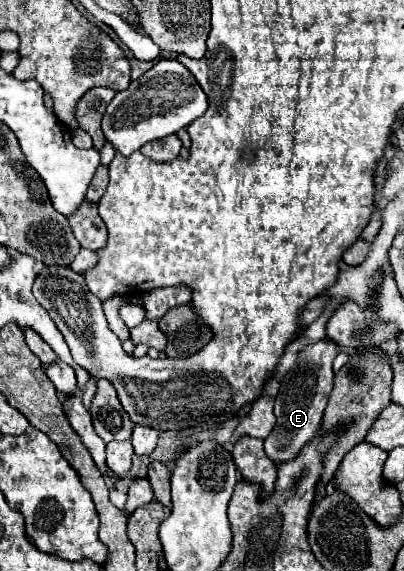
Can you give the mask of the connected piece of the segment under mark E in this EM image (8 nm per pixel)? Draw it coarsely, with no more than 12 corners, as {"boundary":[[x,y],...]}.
{"boundary":[[339,344],[297,354],[275,398],[273,462],[299,454],[321,426]]}

